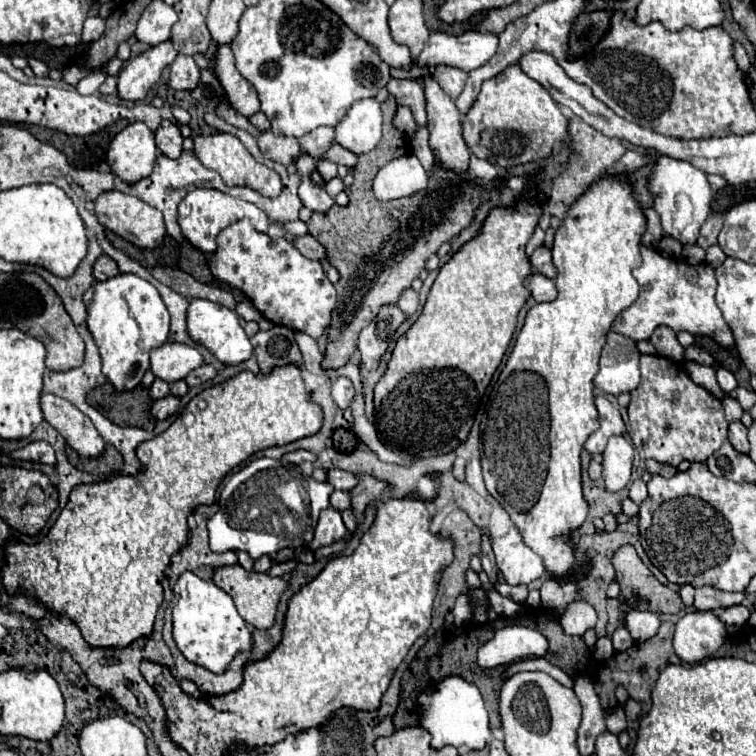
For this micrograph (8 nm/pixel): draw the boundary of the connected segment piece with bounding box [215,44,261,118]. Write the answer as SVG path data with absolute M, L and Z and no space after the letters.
M229 44L217 46L217 56L215 56L215 72L219 76L219 82L225 90L225 96L229 104L243 114L245 118L251 118L253 114L261 112L261 100L257 90L237 72L235 60L231 54Z

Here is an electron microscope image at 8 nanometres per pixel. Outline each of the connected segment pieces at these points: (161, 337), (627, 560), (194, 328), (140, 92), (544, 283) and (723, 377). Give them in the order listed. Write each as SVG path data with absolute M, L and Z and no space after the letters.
M117 274L105 282L95 282L83 296L87 306L87 328L99 348L103 360L103 374L117 390L133 390L139 386L143 374L149 370L149 352L169 338L169 312L153 284L135 274Z
M631 544L621 546L613 558L611 558L613 566L615 566L615 580L621 586L621 598L633 608L633 610L641 610L641 612L655 612L655 614L677 614L681 610L681 598L677 592L673 592L671 588L663 586L653 574L651 570L641 562L641 558L637 556L635 548Z
M191 300L187 308L187 334L193 342L205 346L223 364L239 364L253 356L253 346L239 326L239 316L221 304L209 300Z
M171 42L157 44L129 64L117 76L117 96L121 100L143 100L153 84L161 78L161 70L175 60L177 52Z
M537 272L527 278L527 288L531 290L531 296L537 302L553 302L555 296L557 296L553 280L549 280L549 278L545 278L545 276L537 274Z
M717 368L717 382L723 388L723 392L731 392L733 388L737 388L735 376L729 370L725 370L725 368Z

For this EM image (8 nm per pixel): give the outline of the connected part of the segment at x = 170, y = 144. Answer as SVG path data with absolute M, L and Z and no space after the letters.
M163 120L161 126L155 132L157 138L157 148L167 156L167 158L179 158L183 152L183 136L179 132L179 126L173 122Z

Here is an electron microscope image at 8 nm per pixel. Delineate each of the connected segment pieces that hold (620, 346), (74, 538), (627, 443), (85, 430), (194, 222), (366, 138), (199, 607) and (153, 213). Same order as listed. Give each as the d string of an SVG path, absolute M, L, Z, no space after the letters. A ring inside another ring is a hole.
M609 332L601 352L601 368L593 380L595 388L613 396L633 392L639 384L639 358L641 354L631 338Z
M287 364L287 366L275 366L269 374L249 374L249 370L239 372L237 376L225 380L223 384L217 384L213 388L203 390L201 394L197 394L181 412L181 416L159 436L155 436L153 440L143 442L137 450L141 450L141 470L135 476L115 476L113 480L107 482L97 482L97 484L79 484L77 488L73 488L67 506L63 508L61 516L57 518L57 522L53 524L53 528L49 530L49 534L45 536L45 540L41 540L39 544L7 544L5 546L5 562L1 566L1 580L5 590L9 592L9 596L15 596L17 592L25 592L35 596L39 602L43 602L51 612L57 612L61 616L67 616L71 622L75 622L85 638L85 642L91 648L125 648L131 642L135 642L141 636L149 636L153 630L153 620L157 614L159 604L163 602L163 576L165 576L165 568L171 562L171 556L177 554L185 544L187 544L187 516L199 506L199 504L213 504L215 500L215 492L217 486L221 484L221 480L241 462L245 462L247 458L251 458L253 454L257 454L259 450L271 448L271 446L283 446L307 436L313 436L321 430L323 426L323 412L321 406L315 404L311 400L311 394L305 390L303 384L303 376L301 376L301 368L295 364ZM205 400L207 406L203 410L197 408L197 402ZM185 416L193 416L191 424L185 424Z
M611 436L603 450L603 478L609 492L623 490L631 478L633 442L627 436Z
M55 394L41 396L43 418L65 438L65 442L81 456L99 456L103 452L103 438L93 422L81 414L69 400Z
M197 188L197 190L191 190L179 204L179 216L177 216L177 222L179 222L179 228L183 232L183 236L197 248L201 250L203 254L211 254L217 244L215 244L215 236L229 224L241 220L241 218L251 218L255 230L259 232L267 232L269 228L269 218L263 210L259 210L255 204L251 202L245 202L241 198L233 198L225 192L219 192L219 190L211 190L211 188Z
M375 98L357 100L351 106L349 114L335 126L335 142L357 156L371 152L379 144L379 140L381 140L381 108L379 108L379 102Z
M183 572L173 592L177 596L173 606L173 640L189 662L219 674L237 652L251 650L251 630L239 616L227 592L217 588L213 582L201 580L193 572Z
M109 190L109 192L103 192L95 198L95 216L97 220L109 228L111 232L119 234L121 238L129 240L131 244L139 246L139 248L155 248L163 242L163 236L165 236L165 224L163 224L163 216L157 208L145 204L143 200L135 198L135 196L129 196L129 194L123 194L119 190Z

